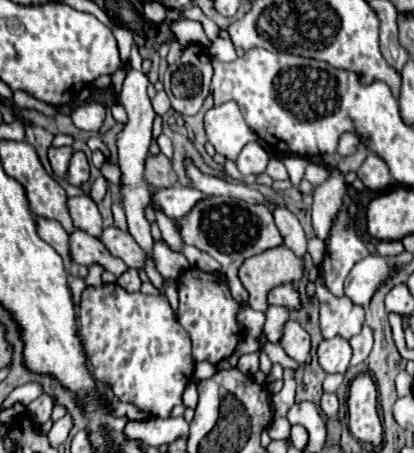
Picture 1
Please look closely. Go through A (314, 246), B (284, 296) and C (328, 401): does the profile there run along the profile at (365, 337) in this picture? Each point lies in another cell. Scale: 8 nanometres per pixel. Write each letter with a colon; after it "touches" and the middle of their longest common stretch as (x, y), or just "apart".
A: apart
B: apart
C: apart

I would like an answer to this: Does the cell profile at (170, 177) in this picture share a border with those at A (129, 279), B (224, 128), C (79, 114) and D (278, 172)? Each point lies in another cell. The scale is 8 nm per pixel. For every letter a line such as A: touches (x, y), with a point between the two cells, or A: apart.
A: apart
B: apart
C: apart
D: apart

